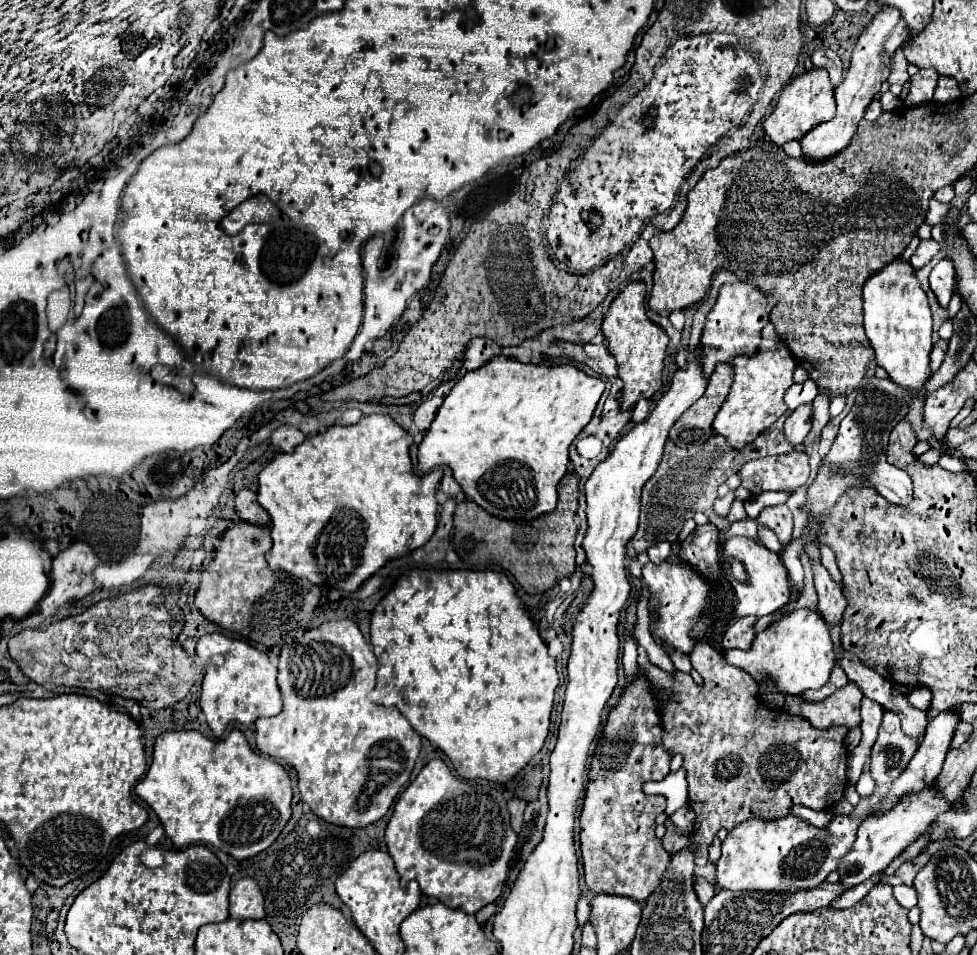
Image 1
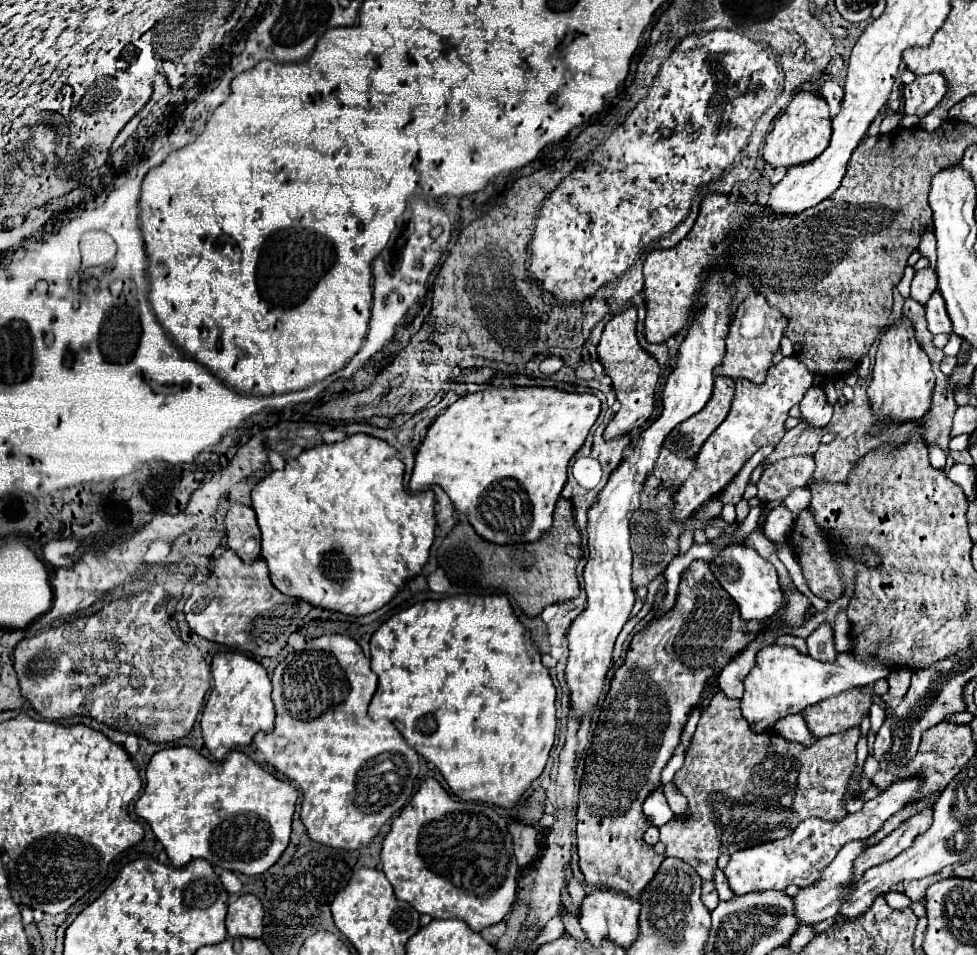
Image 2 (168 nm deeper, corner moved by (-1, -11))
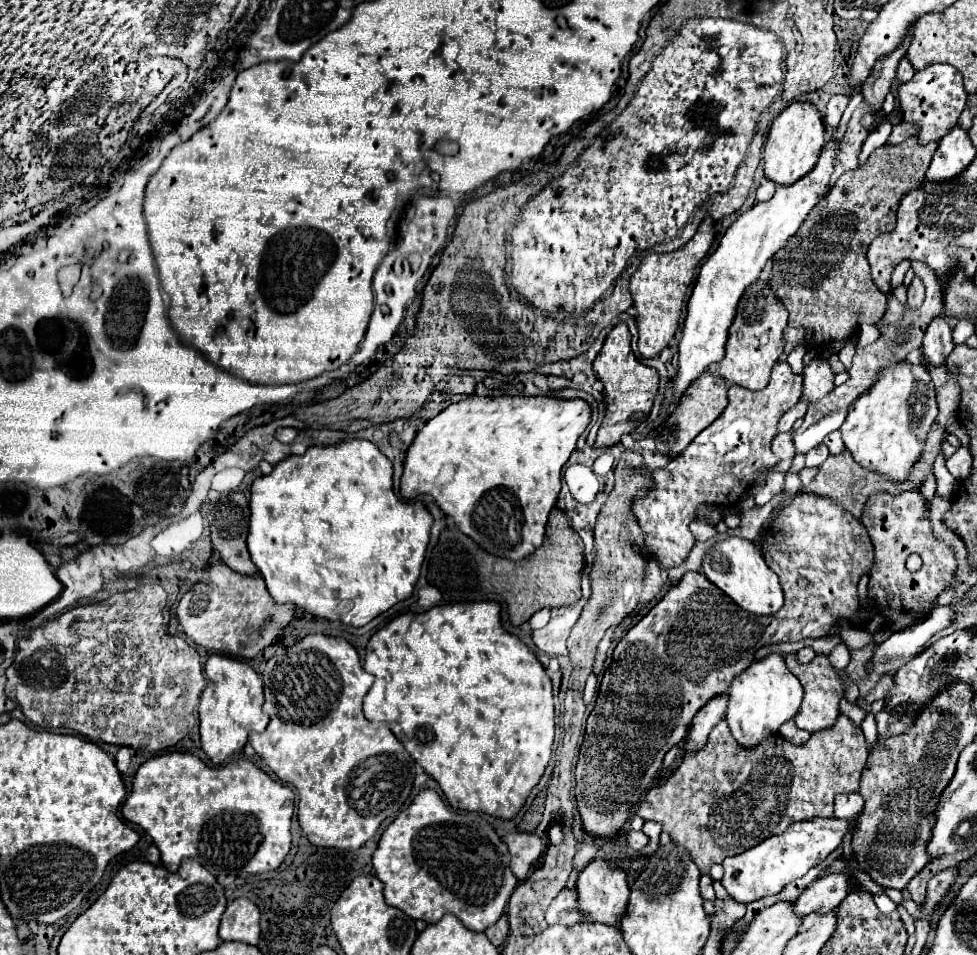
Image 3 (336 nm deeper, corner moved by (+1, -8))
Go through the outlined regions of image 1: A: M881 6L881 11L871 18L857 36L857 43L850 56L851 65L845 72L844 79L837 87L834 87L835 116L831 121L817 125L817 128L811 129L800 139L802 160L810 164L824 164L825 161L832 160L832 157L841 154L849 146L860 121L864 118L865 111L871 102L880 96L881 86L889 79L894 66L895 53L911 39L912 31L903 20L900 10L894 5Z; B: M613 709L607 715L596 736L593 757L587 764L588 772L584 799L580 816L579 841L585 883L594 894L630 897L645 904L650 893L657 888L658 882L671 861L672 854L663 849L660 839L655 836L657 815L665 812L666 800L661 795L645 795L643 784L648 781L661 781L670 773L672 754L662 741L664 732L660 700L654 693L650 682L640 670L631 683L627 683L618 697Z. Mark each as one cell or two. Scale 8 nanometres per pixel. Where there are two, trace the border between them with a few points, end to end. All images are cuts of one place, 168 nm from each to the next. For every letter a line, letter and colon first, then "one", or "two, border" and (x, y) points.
A: one
B: one

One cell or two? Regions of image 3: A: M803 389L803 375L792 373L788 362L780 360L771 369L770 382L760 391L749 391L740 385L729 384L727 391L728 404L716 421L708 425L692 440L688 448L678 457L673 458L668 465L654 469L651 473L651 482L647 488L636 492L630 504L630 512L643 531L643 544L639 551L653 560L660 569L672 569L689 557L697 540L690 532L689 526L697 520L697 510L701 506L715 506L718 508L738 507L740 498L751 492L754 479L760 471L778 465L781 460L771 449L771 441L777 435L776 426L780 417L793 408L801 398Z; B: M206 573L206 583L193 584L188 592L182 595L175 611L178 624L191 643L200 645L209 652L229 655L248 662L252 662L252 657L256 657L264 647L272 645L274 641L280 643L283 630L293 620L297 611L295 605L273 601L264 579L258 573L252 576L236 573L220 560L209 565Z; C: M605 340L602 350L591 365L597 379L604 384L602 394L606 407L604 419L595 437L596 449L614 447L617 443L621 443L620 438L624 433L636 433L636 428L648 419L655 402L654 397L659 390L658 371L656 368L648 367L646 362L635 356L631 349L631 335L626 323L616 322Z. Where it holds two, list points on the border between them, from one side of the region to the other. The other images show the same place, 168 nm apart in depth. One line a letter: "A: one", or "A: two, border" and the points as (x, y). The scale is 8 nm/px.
A: one
B: one
C: one

